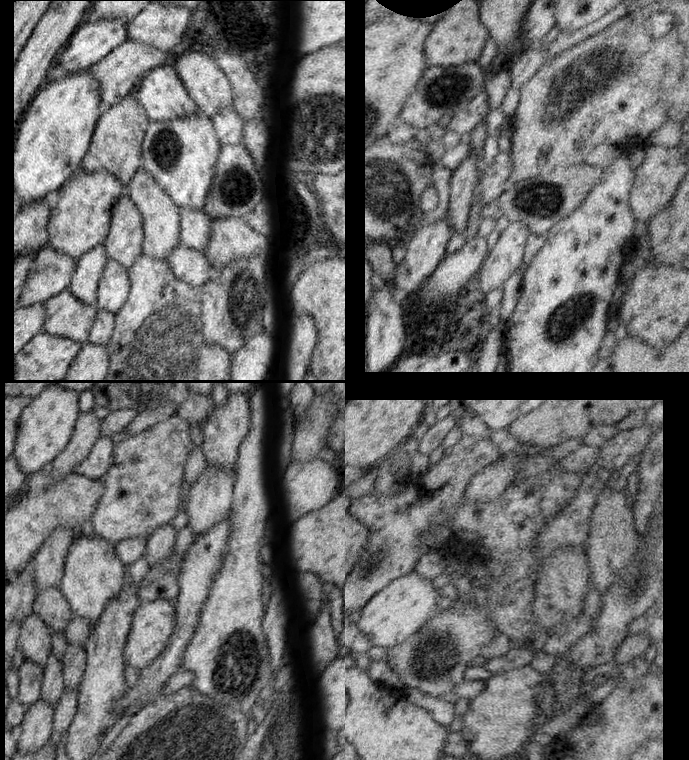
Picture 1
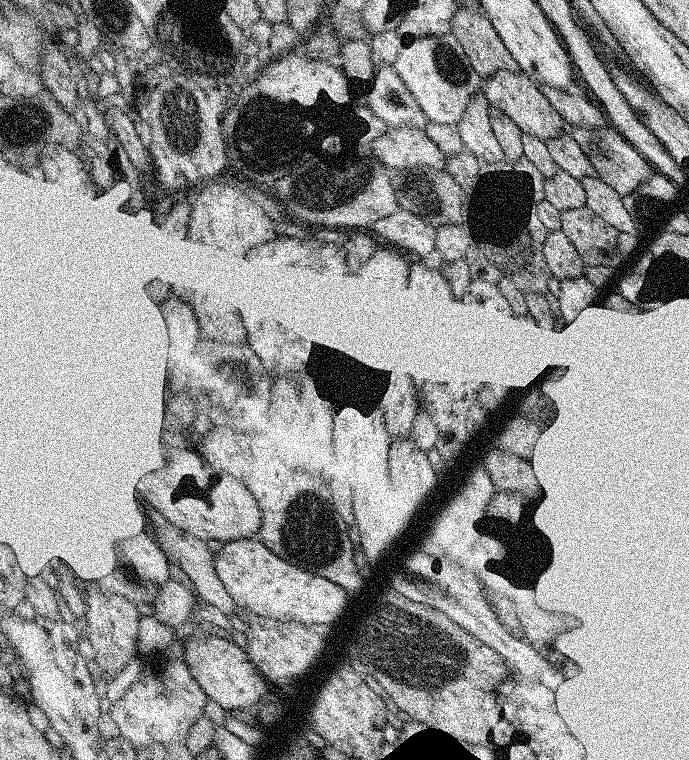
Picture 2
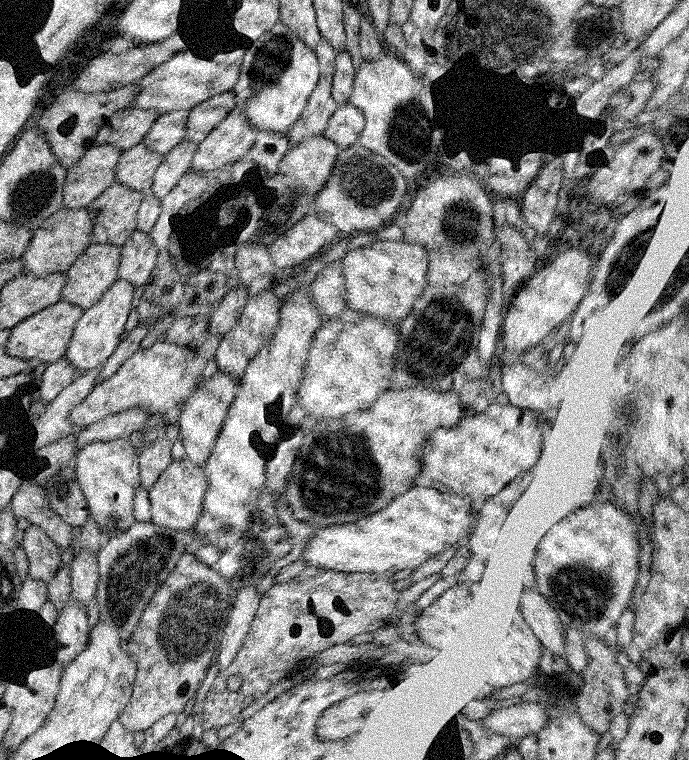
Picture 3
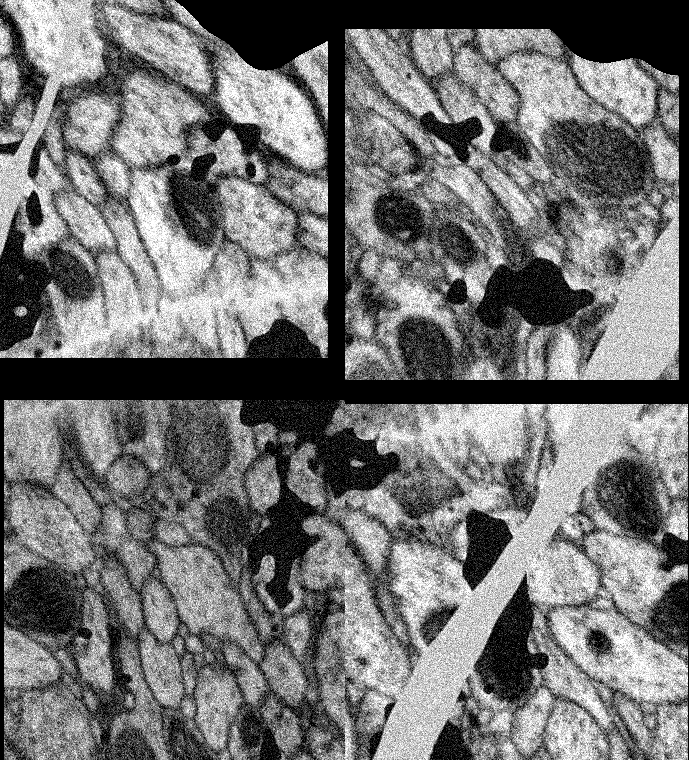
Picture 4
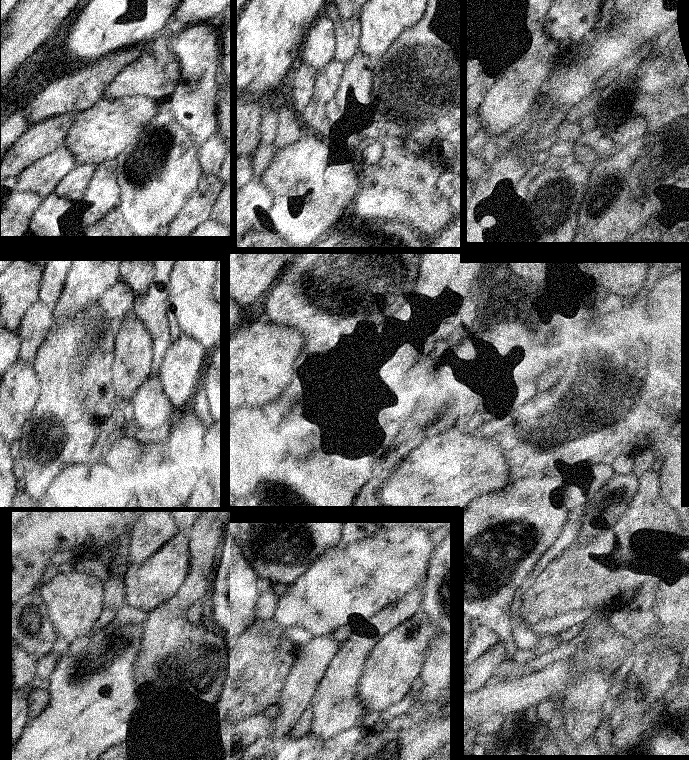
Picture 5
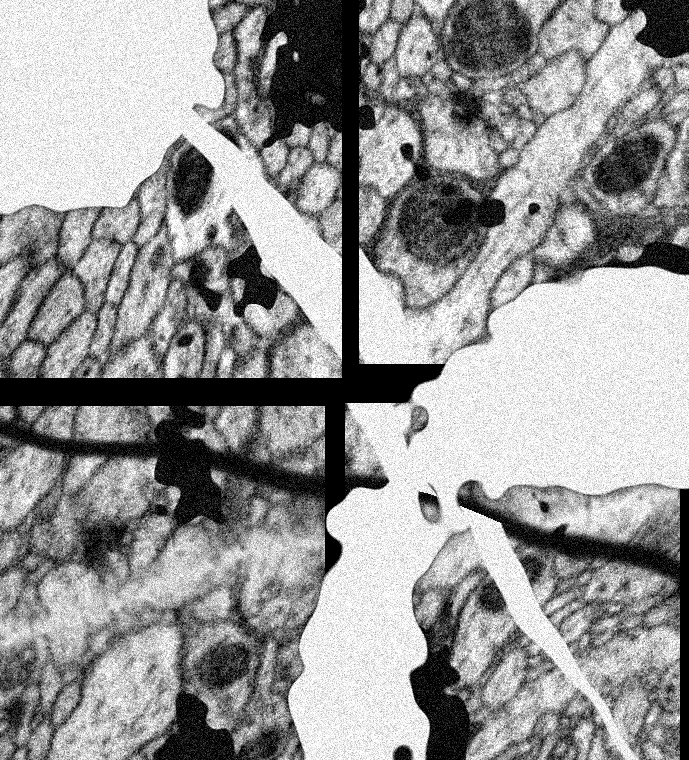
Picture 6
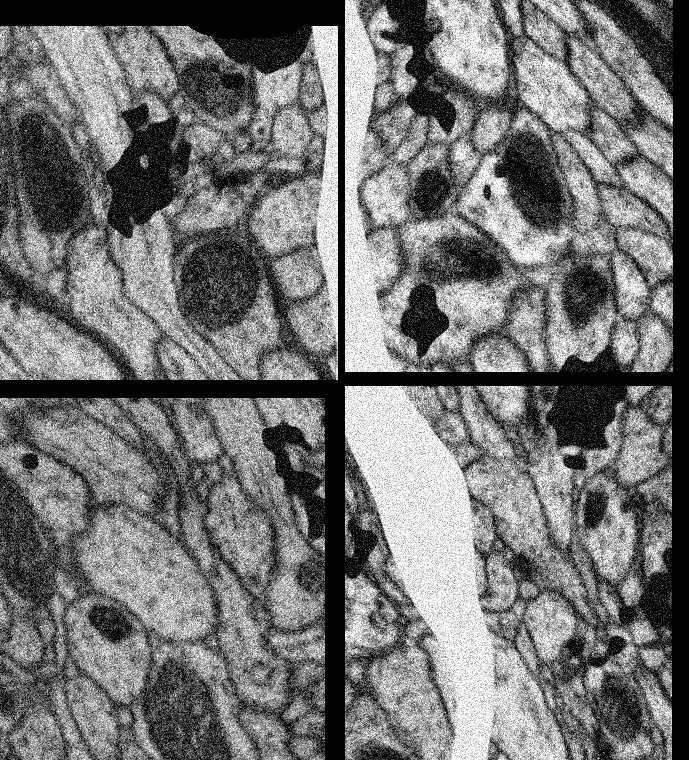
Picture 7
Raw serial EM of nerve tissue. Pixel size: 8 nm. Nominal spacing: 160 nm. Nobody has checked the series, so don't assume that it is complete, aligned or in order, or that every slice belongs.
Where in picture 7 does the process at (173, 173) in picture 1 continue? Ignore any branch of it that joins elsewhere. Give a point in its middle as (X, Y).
(517, 194)

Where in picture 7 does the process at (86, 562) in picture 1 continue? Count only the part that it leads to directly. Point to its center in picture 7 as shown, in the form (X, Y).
(550, 621)

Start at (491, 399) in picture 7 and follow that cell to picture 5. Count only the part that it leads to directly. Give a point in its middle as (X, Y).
(134, 350)

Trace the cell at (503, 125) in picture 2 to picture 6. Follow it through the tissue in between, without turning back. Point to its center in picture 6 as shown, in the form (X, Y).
(152, 200)

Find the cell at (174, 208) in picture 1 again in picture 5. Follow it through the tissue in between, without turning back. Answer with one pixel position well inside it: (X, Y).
(95, 268)

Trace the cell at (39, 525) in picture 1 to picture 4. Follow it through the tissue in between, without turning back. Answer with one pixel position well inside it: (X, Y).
(203, 597)

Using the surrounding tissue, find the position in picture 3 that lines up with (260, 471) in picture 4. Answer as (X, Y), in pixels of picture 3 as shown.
(142, 262)

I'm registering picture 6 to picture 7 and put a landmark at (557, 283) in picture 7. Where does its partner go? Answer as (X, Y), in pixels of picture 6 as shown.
(163, 294)

